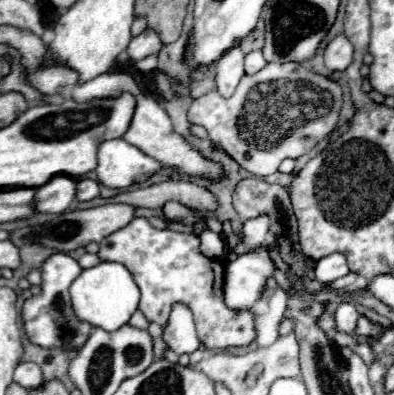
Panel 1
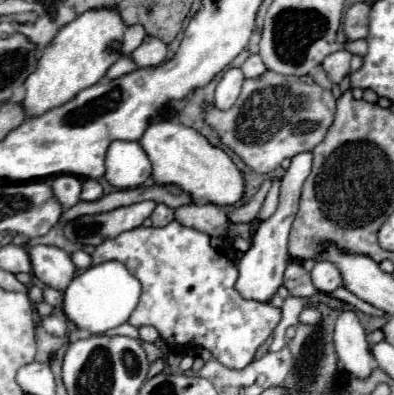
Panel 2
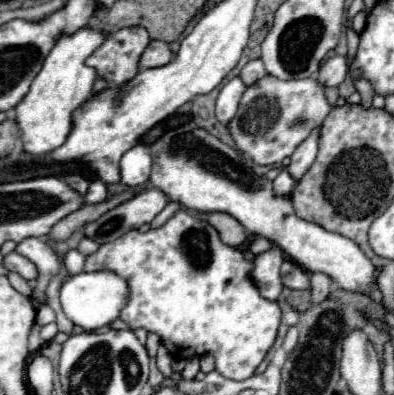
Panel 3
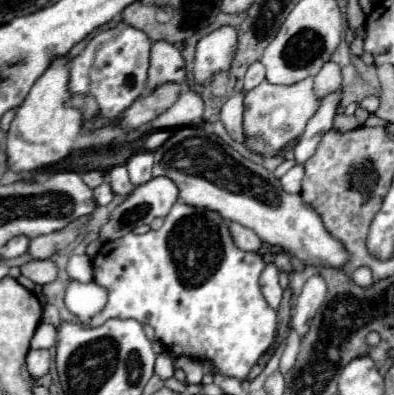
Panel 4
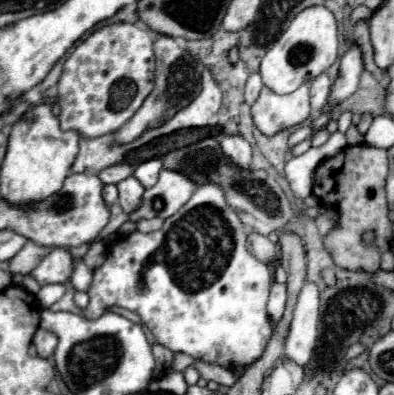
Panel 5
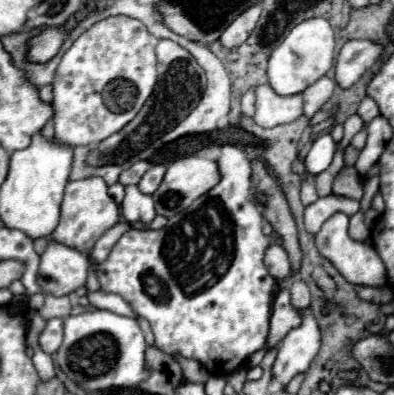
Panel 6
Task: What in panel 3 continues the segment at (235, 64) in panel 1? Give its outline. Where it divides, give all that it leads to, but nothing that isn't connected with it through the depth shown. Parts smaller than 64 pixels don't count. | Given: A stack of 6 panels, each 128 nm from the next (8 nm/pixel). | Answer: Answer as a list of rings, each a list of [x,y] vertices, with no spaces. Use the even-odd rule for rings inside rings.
[[[232,78],[220,90],[220,96],[218,96],[218,102],[216,102],[216,118],[222,124],[230,124],[230,120],[236,116],[238,104],[240,104],[240,98],[242,98],[244,90],[246,90],[246,86],[240,78]]]

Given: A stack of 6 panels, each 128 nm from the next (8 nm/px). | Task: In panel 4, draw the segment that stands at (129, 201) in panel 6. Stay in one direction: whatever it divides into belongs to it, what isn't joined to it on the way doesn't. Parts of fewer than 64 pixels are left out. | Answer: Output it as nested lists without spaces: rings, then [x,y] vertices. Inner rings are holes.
[[[116,166],[110,170],[110,186],[116,196],[128,196],[136,188],[128,176],[126,166]]]

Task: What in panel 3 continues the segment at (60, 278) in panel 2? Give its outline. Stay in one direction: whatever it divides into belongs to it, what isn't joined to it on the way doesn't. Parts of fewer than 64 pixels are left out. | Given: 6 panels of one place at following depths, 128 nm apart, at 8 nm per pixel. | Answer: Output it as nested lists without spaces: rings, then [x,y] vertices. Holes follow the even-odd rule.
[[[24,238],[22,242],[18,242],[16,252],[26,256],[28,260],[32,260],[38,266],[40,276],[37,278],[37,285],[33,290],[33,295],[41,305],[44,305],[48,282],[60,268],[58,254],[52,250],[52,246],[44,238]]]

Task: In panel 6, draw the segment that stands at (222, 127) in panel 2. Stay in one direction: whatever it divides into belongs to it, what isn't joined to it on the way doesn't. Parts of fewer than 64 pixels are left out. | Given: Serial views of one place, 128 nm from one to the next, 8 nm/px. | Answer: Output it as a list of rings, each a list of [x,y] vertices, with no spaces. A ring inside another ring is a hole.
[[[270,84],[256,86],[256,114],[254,122],[264,128],[288,124],[302,116],[302,94],[278,96]]]

